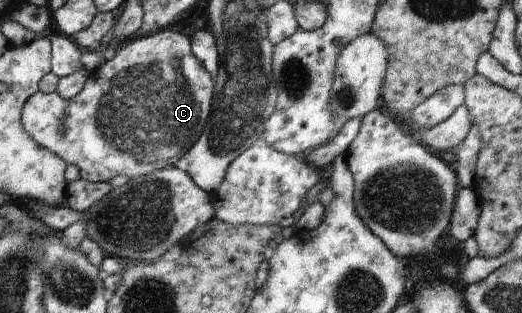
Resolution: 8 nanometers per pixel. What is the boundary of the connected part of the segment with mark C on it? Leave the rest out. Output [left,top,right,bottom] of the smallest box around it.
[21,26,214,182]

